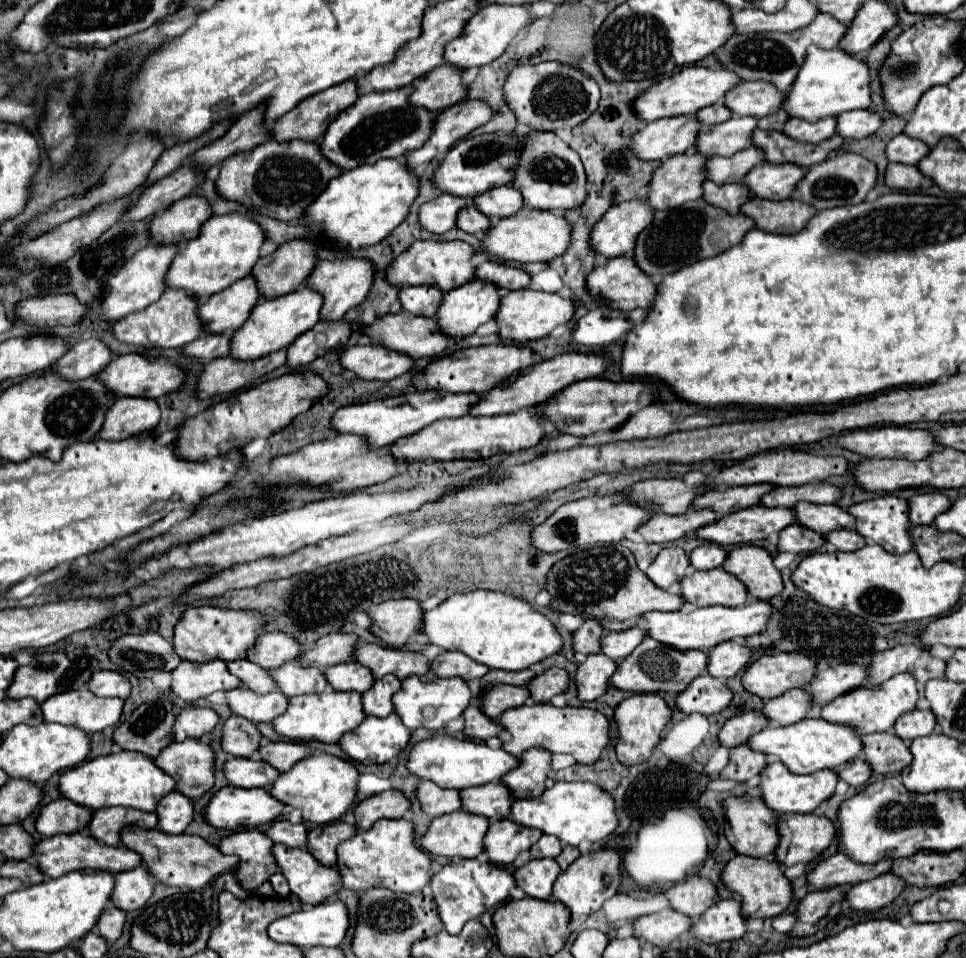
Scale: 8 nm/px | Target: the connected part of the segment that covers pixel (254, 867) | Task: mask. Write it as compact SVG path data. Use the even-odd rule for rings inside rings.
M244 830L222 838L218 850L222 854L234 854L240 858L236 878L246 892L254 892L266 882L278 868L272 856L272 842L258 830Z

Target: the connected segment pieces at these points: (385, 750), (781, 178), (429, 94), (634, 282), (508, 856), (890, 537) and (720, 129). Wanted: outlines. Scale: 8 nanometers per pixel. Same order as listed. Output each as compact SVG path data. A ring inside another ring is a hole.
M390 714L386 718L368 716L356 730L346 732L338 740L338 746L350 760L370 766L396 758L406 748L408 740L410 730L402 726L396 714Z
M758 164L754 166L746 178L744 184L750 188L750 192L756 198L766 200L786 200L794 192L794 184L802 180L802 174L806 174L804 168L798 168L796 164Z
M442 64L426 76L420 76L414 80L414 86L416 90L410 96L410 102L432 112L454 106L456 102L464 100L468 92L468 86L462 84L462 70L450 64Z
M618 256L618 258L610 258L606 266L594 268L594 272L588 276L588 290L592 296L600 296L600 298L608 300L612 308L630 312L634 308L646 308L654 302L656 284L650 280L650 276L646 276L638 268L638 264L632 256Z
M498 820L498 822L490 822L490 828L484 836L484 852L488 854L488 862L494 866L512 866L512 862L518 858L518 854L522 850L528 850L534 840L538 840L542 836L542 832L532 830L532 828L522 828L510 820Z
M892 494L878 496L860 504L854 504L848 508L848 512L856 518L856 530L868 544L880 544L890 554L906 554L912 550L912 540L908 536L908 502L902 498L896 498Z
M732 116L718 126L702 126L698 152L706 158L732 156L750 146L750 132L758 126L756 116Z

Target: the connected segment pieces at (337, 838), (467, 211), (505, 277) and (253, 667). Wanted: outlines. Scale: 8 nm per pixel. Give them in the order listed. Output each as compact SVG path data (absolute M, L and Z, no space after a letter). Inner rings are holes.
M334 822L326 826L318 826L308 832L306 848L314 858L324 866L334 866L336 862L336 846L356 834L354 824L346 822Z
M468 206L458 214L458 228L470 234L482 234L492 226L492 220L484 216L478 208Z
M484 262L476 268L476 278L482 280L492 280L496 282L502 290L520 290L530 286L532 276L520 268L512 268L500 262Z
M242 658L242 660L234 660L234 662L228 662L228 672L234 674L244 688L250 688L258 694L268 694L272 690L276 690L276 684L272 682L270 674L260 668L258 664L252 664L250 660Z

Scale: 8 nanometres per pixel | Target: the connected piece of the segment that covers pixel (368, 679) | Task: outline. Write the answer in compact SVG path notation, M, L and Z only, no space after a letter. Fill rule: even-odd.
M344 662L344 664L330 666L324 670L324 676L336 692L360 692L362 694L374 684L372 672L358 662Z

